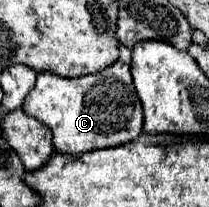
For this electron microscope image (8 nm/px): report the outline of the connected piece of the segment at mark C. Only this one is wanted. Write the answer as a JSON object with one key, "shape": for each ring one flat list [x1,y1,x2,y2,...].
{"shape":[[116,61,100,73,76,79,38,73,36,85,24,99,22,109,26,115,50,127,52,147,56,153,64,155,82,155,94,149,124,145,136,139,144,125,140,99,132,83,130,67,124,61]]}

